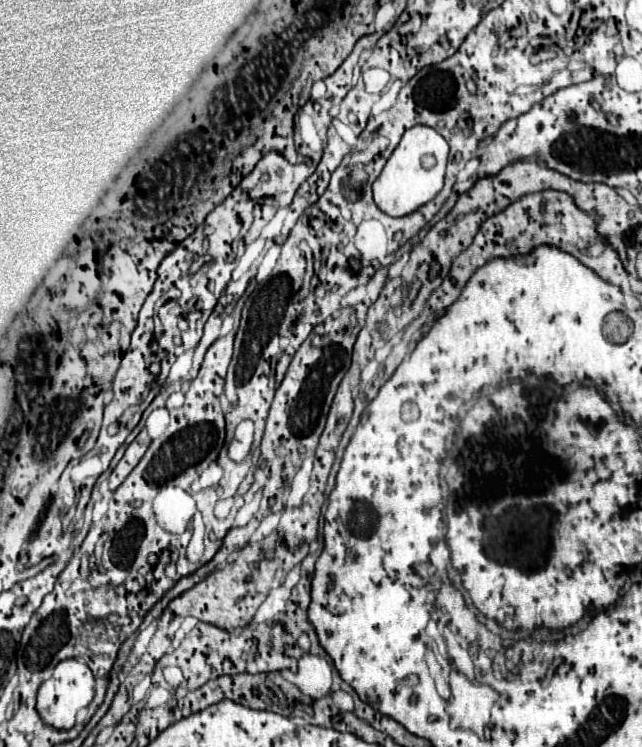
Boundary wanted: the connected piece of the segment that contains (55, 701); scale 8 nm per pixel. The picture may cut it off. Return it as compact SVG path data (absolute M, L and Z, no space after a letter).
M65 659L55 667L53 677L39 687L37 713L45 725L57 731L67 731L75 725L77 711L83 707L89 707L93 697L95 697L95 677L91 669L85 663L79 663L75 659Z

